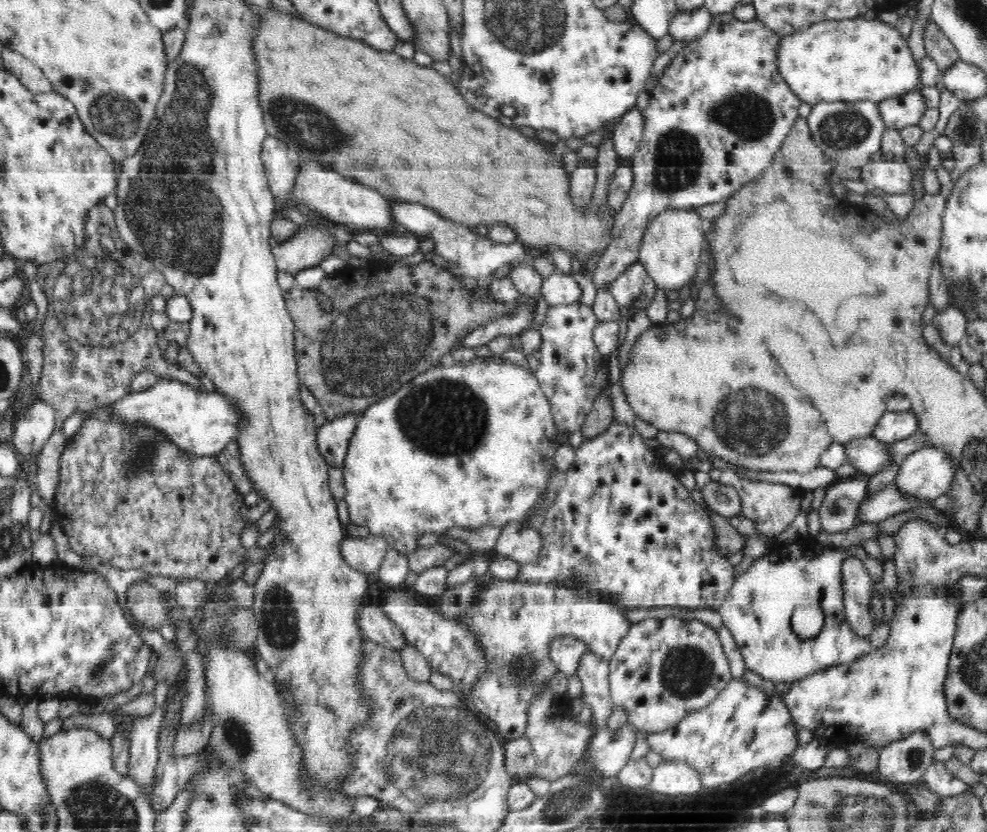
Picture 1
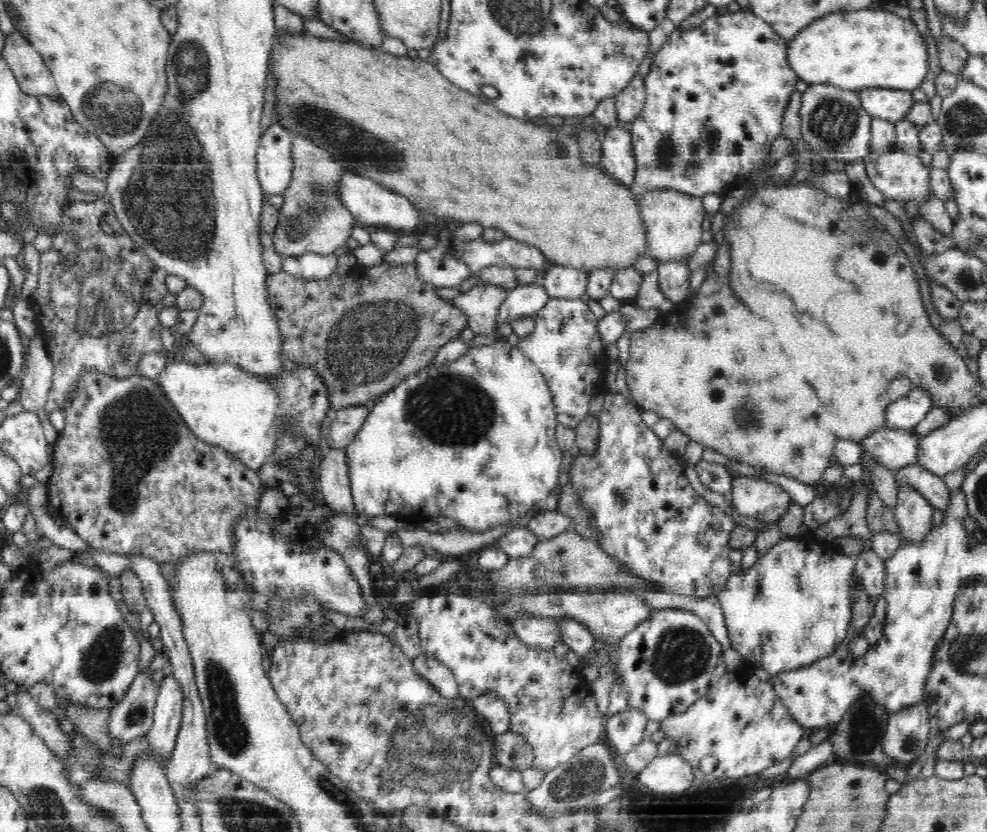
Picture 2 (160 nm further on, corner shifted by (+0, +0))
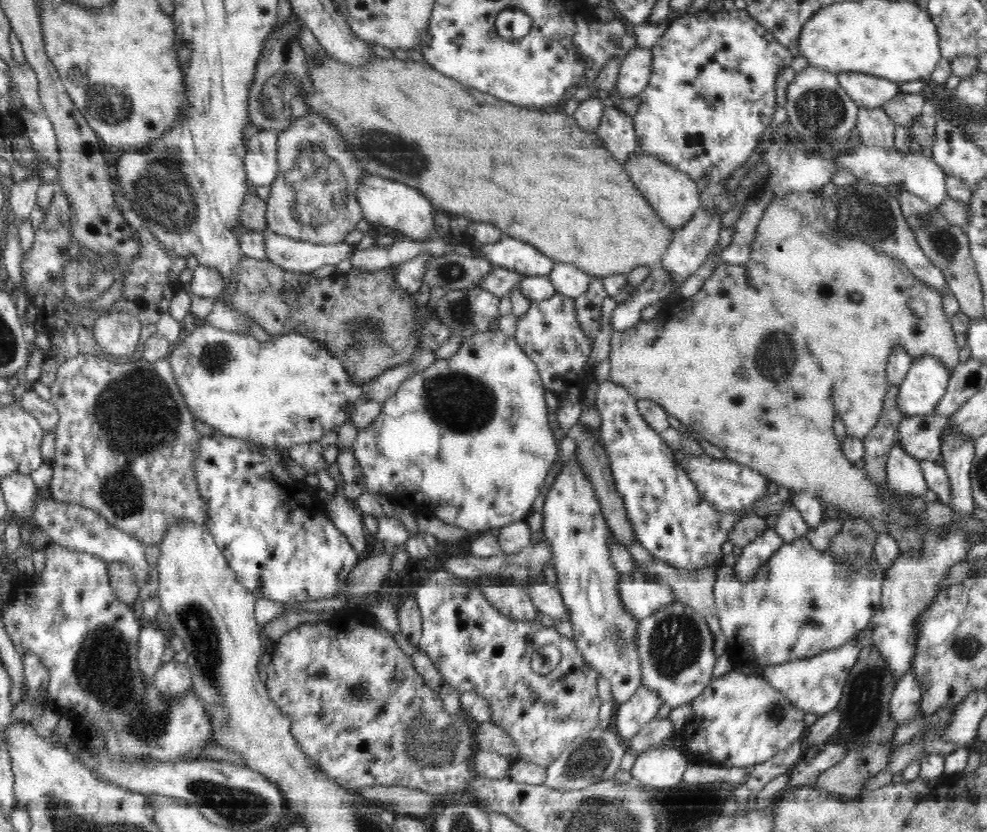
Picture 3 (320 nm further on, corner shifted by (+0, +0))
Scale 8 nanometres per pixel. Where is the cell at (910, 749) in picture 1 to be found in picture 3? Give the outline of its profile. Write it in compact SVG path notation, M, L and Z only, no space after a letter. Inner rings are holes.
M913 671L897 680L891 694L890 712L898 724L909 720L921 710L922 689Z

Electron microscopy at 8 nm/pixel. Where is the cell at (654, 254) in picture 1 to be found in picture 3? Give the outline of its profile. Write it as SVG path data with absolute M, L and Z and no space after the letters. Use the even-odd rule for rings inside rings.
M639 147L623 164L623 167L634 184L638 186L638 190L642 192L642 196L650 202L652 209L656 210L655 216L662 221L662 224L666 225L670 232L677 232L684 225L688 225L688 222L693 220L693 214L702 208L699 197L700 189L694 180L690 180L690 177L682 171L674 169L670 165L662 164L662 161L655 160L654 156L642 152Z

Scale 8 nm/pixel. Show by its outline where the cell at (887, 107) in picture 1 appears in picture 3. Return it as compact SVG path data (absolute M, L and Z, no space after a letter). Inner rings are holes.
M835 74L840 86L859 107L880 109L900 94L898 83L870 74Z

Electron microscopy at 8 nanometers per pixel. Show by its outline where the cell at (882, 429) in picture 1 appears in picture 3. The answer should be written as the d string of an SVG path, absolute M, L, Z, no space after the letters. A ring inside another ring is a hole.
M928 353L913 358L899 386L898 411L905 417L933 414L946 394L950 379L948 367L938 357Z

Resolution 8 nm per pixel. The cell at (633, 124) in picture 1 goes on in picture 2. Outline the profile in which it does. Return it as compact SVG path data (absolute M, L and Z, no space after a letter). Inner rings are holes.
M636 74L629 85L615 98L620 126L629 128L636 120L638 113L645 107L646 87L644 78Z

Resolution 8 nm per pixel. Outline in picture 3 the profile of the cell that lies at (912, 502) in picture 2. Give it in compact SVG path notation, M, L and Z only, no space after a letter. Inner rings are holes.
M898 441L892 445L886 463L888 488L899 496L921 496L926 500L928 486L920 461L906 453Z

